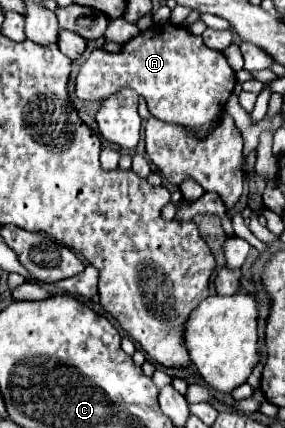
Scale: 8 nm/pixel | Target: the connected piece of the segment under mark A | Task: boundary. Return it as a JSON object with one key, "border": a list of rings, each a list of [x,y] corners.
{"border":[[[164,23],[142,31],[120,53],[94,49],[76,77],[76,95],[82,101],[104,101],[120,87],[130,87],[146,99],[148,111],[156,119],[206,139],[220,123],[234,85],[236,75],[222,53],[208,49],[202,37],[192,35],[188,29]]]}

